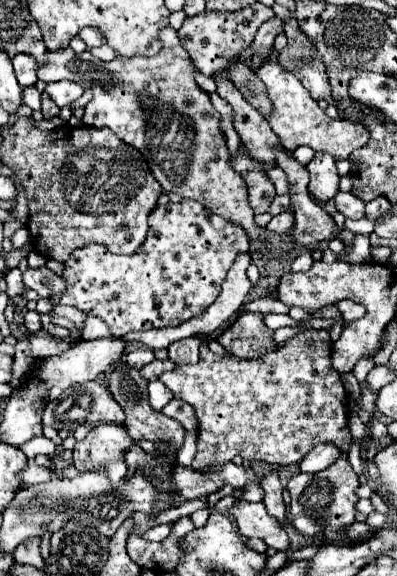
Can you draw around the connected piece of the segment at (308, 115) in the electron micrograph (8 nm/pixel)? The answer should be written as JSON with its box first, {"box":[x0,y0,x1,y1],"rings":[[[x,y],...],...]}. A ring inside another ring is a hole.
{"box":[257,61,369,159],"rings":[[[265,61],[259,67],[257,75],[267,85],[269,99],[273,103],[273,115],[269,117],[269,125],[277,133],[281,145],[287,151],[295,151],[301,145],[309,145],[313,151],[329,153],[335,159],[349,159],[349,155],[355,149],[367,145],[369,131],[363,125],[349,123],[349,121],[343,121],[343,119],[329,119],[327,113],[309,95],[309,91],[303,89],[303,85],[299,83],[299,79],[295,79],[295,75],[291,75],[289,71],[285,71],[277,63]]]}

